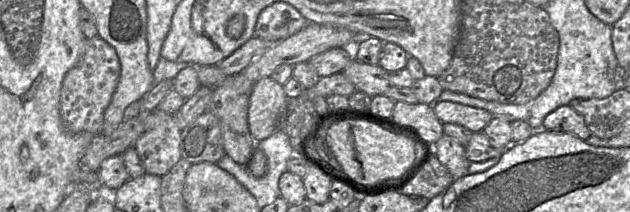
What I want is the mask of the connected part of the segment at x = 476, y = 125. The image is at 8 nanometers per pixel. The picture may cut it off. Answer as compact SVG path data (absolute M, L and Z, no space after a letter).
M436 101L433 105L436 117L442 123L461 125L473 133L483 132L494 116L479 108L458 103Z

